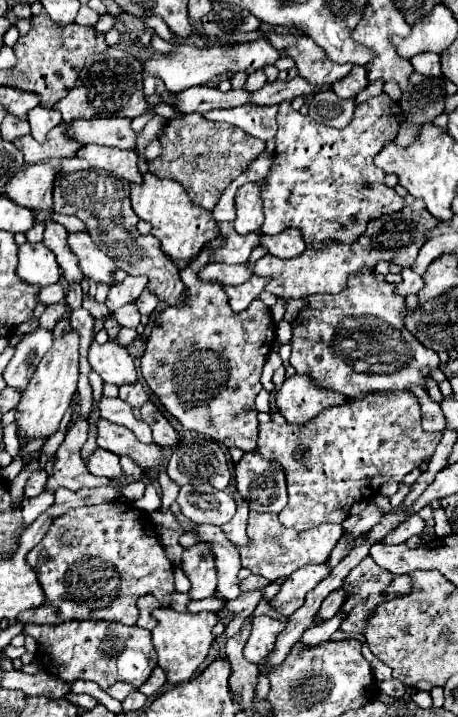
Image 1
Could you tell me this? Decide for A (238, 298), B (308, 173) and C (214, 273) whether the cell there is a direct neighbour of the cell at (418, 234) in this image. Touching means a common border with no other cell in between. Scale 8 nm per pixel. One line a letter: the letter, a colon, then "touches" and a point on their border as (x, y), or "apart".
A: touches (263, 276)
B: touches (367, 225)
C: touches (248, 269)

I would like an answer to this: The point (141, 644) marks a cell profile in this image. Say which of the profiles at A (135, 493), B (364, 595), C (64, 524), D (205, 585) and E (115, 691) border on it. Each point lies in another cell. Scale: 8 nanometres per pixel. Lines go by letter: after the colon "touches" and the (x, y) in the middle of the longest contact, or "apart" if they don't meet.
A: apart
B: apart
C: touches (80, 620)
D: apart
E: touches (118, 682)

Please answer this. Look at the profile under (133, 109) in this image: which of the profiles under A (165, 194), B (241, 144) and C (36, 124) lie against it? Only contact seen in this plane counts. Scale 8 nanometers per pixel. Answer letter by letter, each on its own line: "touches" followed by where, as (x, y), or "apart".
A: apart
B: apart
C: touches (59, 112)

